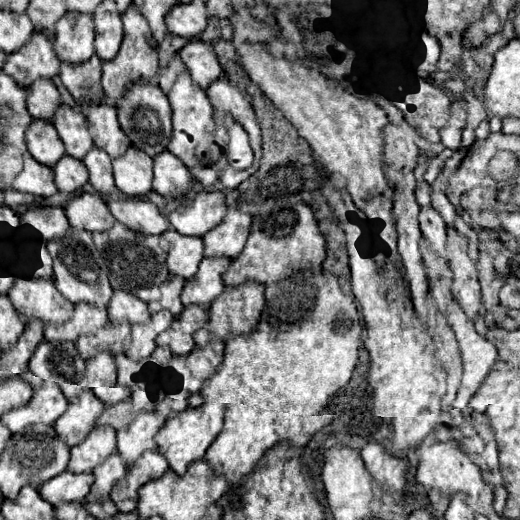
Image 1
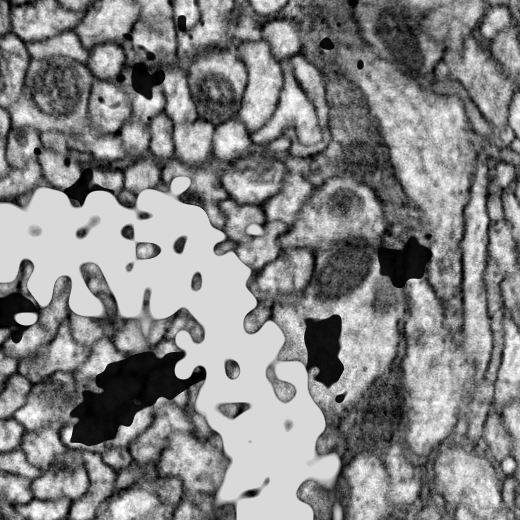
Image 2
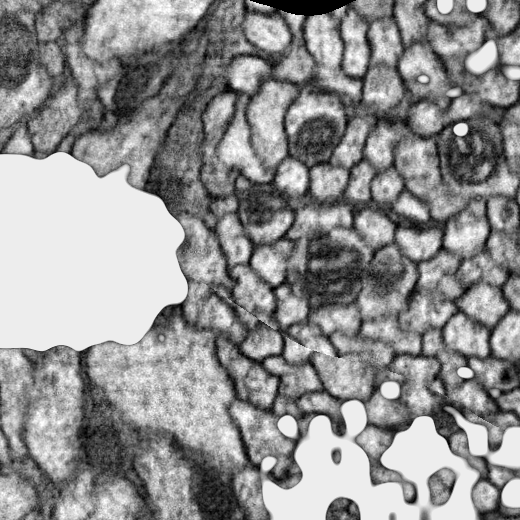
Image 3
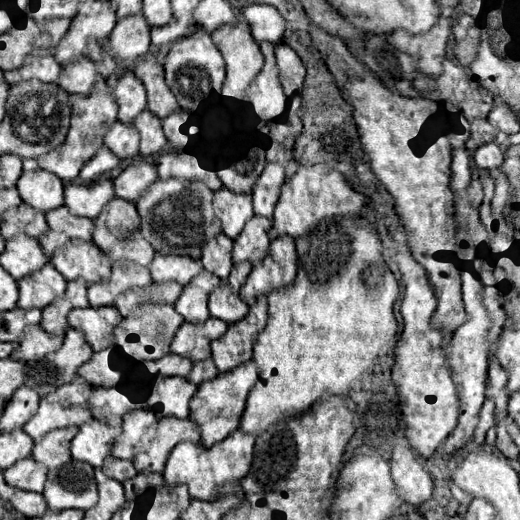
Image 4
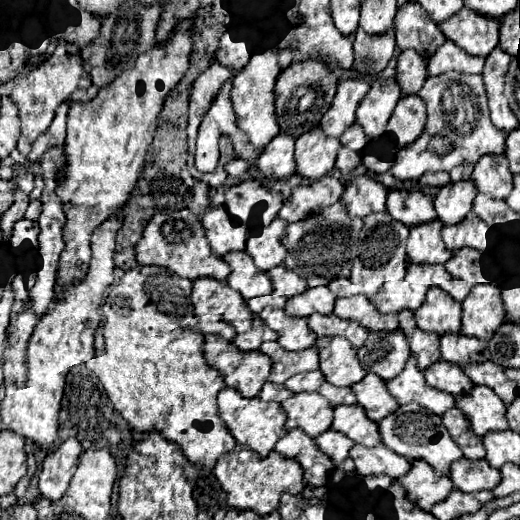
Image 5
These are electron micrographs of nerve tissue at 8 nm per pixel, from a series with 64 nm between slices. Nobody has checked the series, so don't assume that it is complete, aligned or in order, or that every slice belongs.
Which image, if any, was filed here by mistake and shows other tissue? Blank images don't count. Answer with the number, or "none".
none

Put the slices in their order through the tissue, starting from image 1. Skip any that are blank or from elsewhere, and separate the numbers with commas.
1, 5, 2, 3, 4

